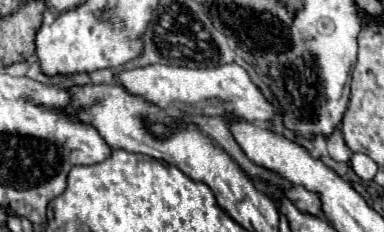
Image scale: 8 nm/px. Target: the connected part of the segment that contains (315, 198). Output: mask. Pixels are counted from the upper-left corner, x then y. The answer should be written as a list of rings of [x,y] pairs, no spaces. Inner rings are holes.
[[[292,186],[286,196],[302,210],[302,212],[308,212],[308,214],[314,214],[314,216],[322,216],[320,212],[320,194],[318,192],[310,192],[306,190],[304,186]]]

